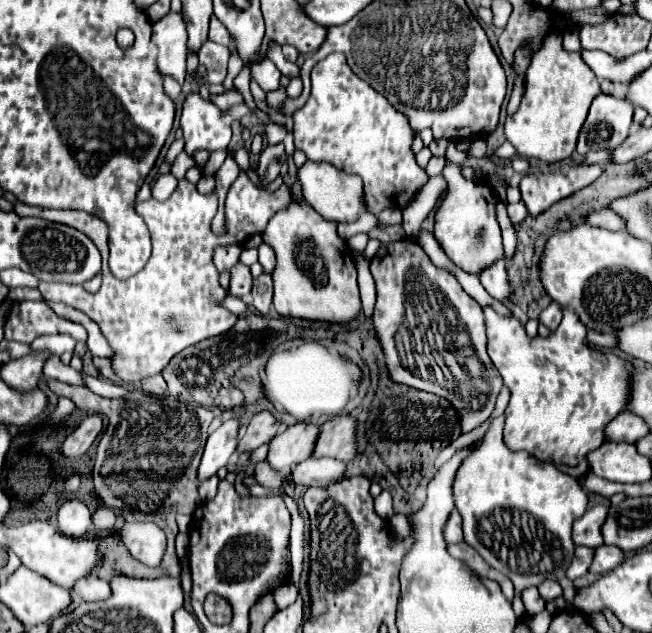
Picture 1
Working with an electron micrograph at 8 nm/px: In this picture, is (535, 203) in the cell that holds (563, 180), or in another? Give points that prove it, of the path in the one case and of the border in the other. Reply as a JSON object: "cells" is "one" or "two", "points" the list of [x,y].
{"cells":"one","points":[[538,197]]}

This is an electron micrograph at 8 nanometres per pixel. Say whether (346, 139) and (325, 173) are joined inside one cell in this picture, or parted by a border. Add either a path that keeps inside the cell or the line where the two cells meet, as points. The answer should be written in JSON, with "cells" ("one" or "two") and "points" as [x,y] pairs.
{"cells":"two","points":[[308,160],[331,163],[338,169],[343,169],[346,173],[353,173],[361,177],[367,210]]}

